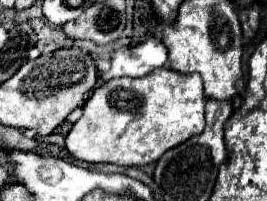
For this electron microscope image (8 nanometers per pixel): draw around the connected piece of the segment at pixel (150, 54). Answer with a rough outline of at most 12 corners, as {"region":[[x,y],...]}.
{"region":[[158,38],[120,48],[102,80],[140,78],[166,66],[168,50]]}

